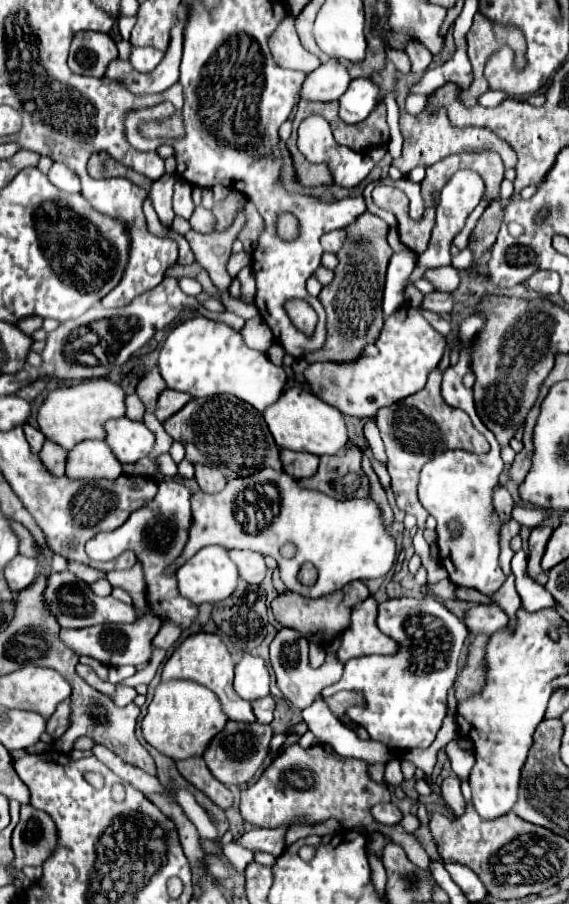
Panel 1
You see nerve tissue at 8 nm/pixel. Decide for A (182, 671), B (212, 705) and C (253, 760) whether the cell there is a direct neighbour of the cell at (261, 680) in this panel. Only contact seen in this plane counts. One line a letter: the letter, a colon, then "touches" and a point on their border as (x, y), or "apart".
A: touches (233, 686)
B: apart
C: apart

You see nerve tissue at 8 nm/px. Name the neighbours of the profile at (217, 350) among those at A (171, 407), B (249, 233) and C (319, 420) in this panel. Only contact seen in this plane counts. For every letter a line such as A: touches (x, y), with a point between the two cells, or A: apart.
A: touches (179, 391)
B: apart
C: touches (275, 402)

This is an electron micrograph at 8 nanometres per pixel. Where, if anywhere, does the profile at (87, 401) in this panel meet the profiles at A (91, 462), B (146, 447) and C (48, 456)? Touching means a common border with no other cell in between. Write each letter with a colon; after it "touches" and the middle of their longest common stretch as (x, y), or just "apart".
A: touches (85, 439)
B: touches (109, 420)
C: touches (57, 443)

